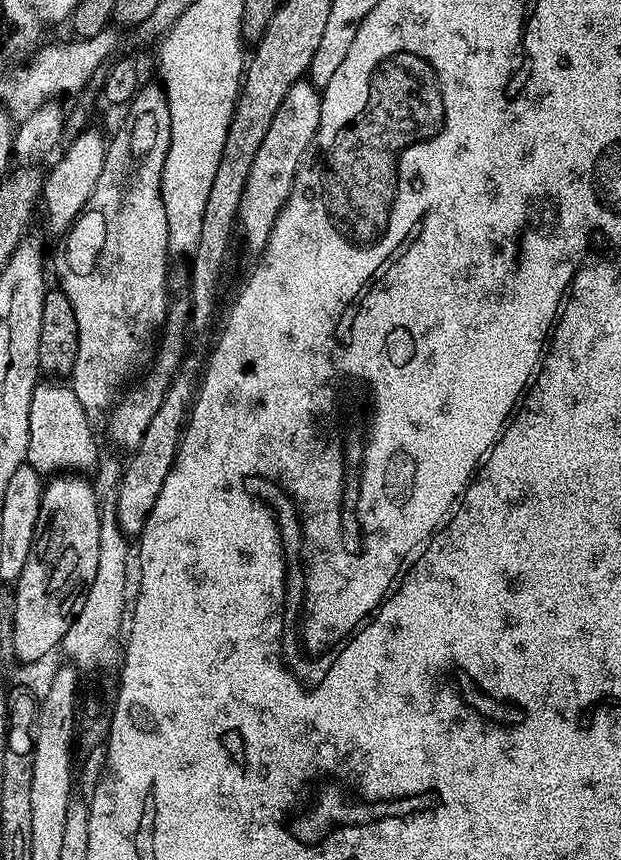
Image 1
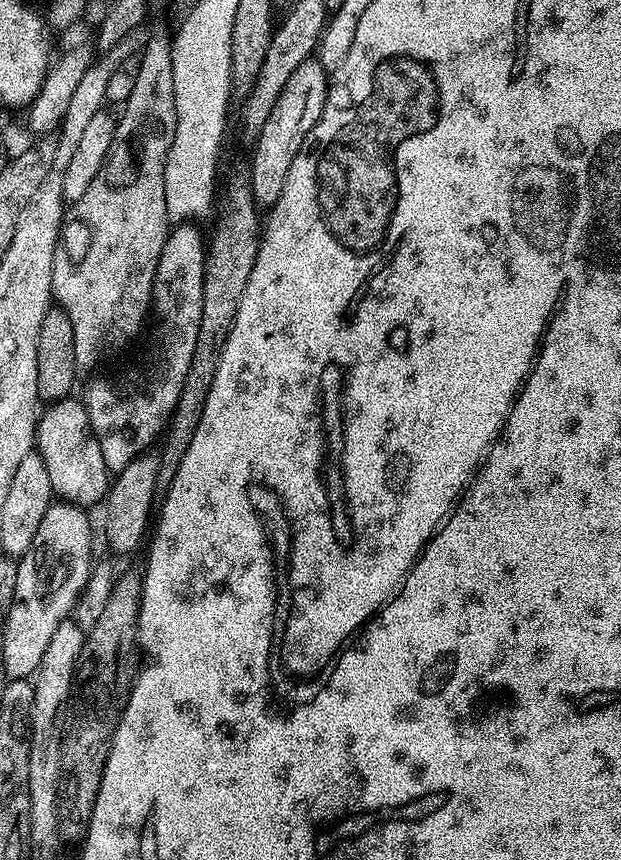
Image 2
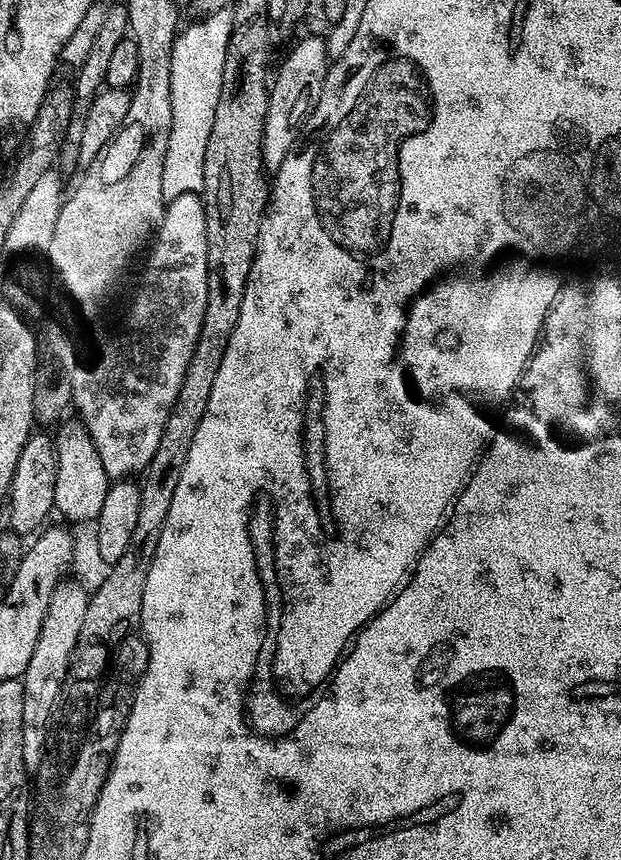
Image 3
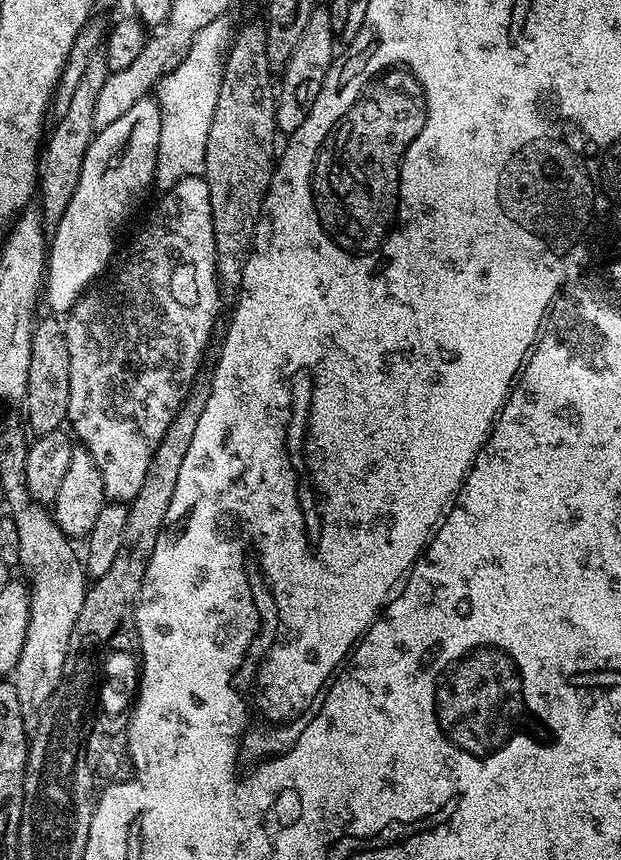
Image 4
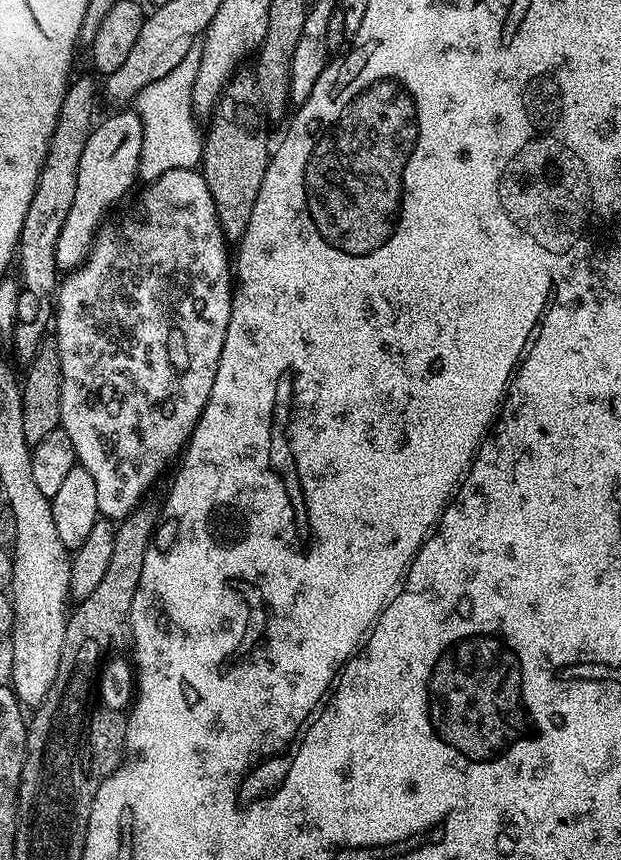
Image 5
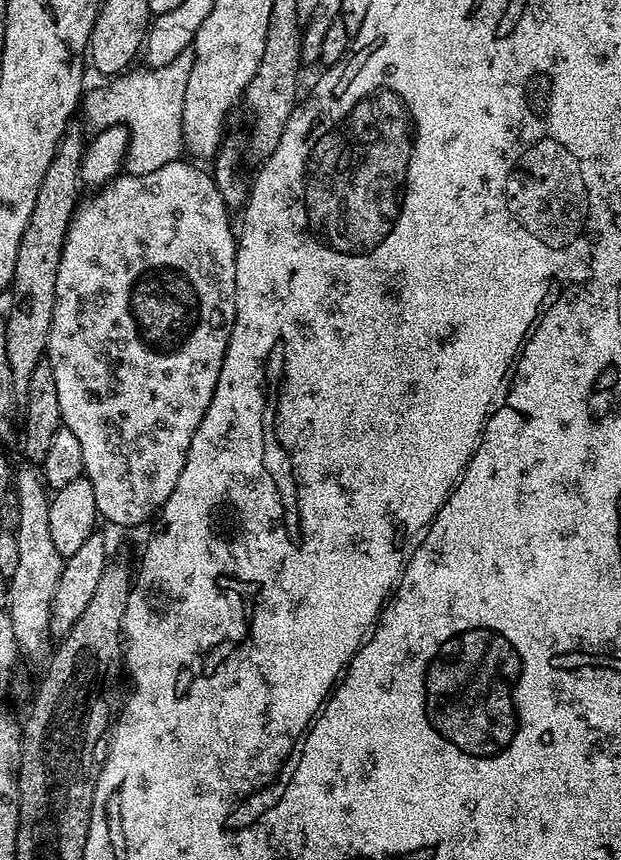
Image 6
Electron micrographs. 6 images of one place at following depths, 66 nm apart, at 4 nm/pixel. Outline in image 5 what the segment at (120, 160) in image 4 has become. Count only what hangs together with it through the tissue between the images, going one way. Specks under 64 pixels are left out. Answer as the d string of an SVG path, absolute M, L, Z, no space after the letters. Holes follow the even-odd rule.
M116 110L113 116L93 127L90 138L78 162L78 187L74 190L74 206L66 214L66 226L58 234L56 243L57 269L75 270L88 258L92 242L96 239L100 225L105 223L108 211L138 184L140 159L144 143L144 127L139 116L132 110ZM128 111L128 112L124 112Z

